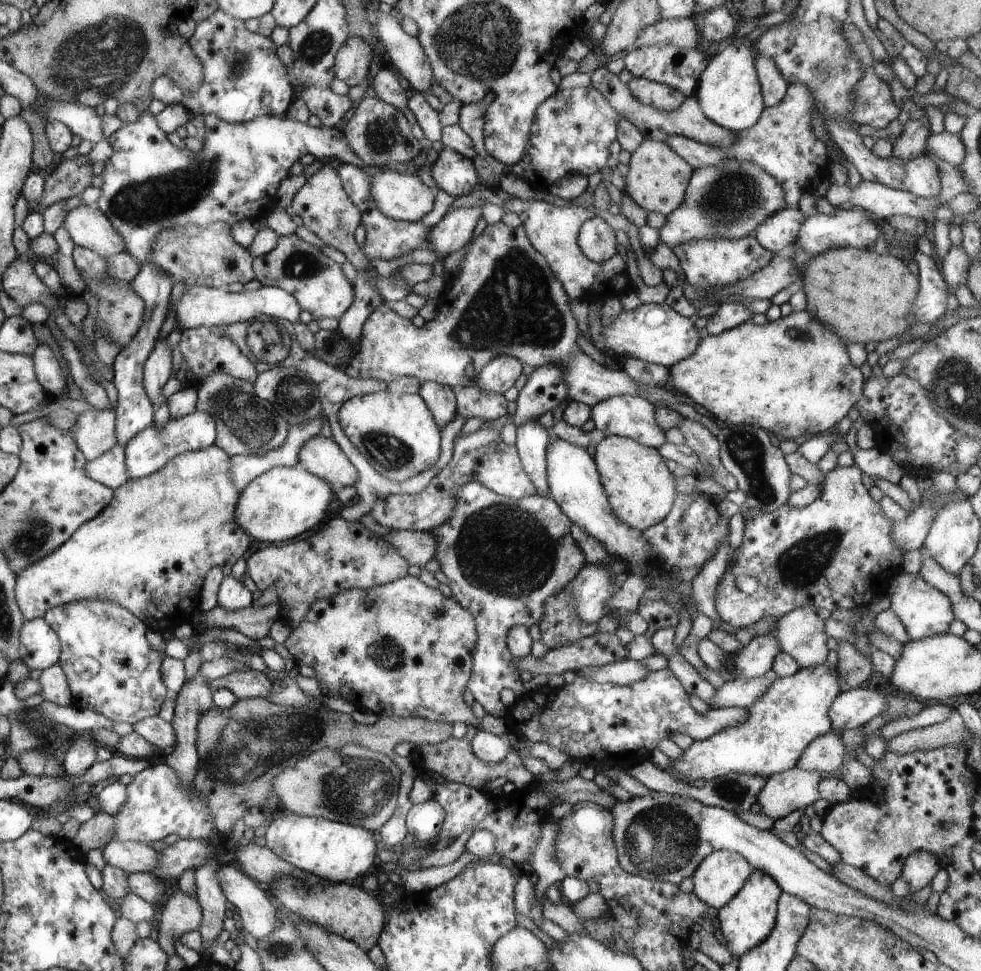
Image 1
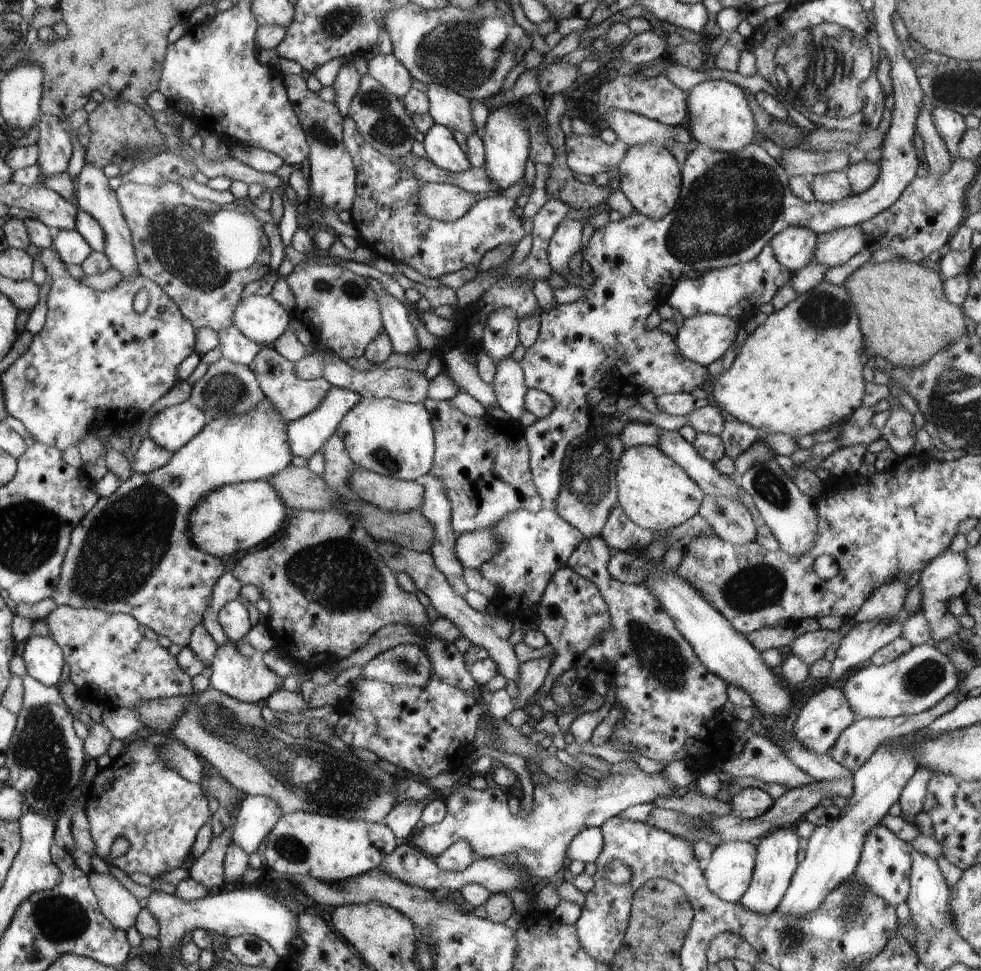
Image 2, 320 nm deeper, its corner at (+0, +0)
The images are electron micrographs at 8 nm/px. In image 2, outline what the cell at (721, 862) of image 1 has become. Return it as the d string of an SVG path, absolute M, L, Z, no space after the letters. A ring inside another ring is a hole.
M740 841L731 843L720 843L712 853L708 866L703 873L712 893L716 893L722 900L735 903L744 896L746 889L752 880L755 867L755 856L757 848L751 841Z

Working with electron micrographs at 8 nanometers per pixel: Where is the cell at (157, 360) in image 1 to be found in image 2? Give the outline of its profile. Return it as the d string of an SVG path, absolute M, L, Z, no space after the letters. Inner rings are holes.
M85 162L80 174L74 179L79 209L95 217L106 233L106 244L102 250L105 257L110 261L111 266L121 272L124 279L137 277L140 274L133 250L133 234L122 214L115 190L110 189L108 185L109 178L104 175L103 168Z

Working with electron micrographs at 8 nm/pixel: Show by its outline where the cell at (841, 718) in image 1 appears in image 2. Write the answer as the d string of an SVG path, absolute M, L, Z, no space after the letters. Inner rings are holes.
M827 683L820 686L820 690L812 693L801 705L797 708L797 715L790 721L790 732L798 743L821 755L834 746L841 732L858 720L857 714L849 707L841 687L836 688Z

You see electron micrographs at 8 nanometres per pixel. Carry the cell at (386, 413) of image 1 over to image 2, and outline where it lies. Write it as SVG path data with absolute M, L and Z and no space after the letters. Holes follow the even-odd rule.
M362 397L344 415L337 431L356 467L403 481L417 481L430 473L435 436L430 414L423 403Z

